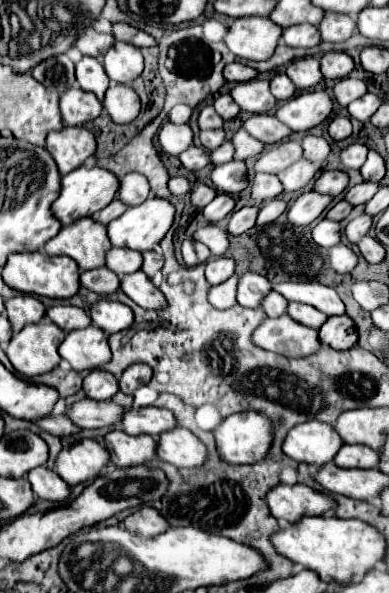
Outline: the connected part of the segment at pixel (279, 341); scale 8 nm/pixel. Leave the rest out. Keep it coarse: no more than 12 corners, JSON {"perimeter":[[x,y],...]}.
{"perimeter":[[290,315],[266,319],[252,341],[284,357],[322,347],[318,329]]}

